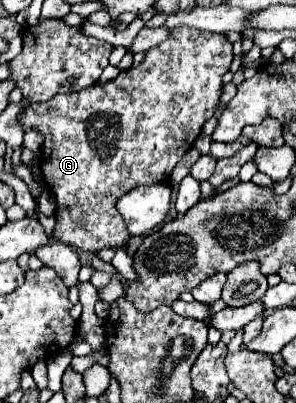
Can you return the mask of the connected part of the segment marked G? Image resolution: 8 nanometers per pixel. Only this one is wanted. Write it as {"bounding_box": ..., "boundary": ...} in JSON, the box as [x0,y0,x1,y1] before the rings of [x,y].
{"bounding_box":[19,29,233,251],"boundary":[[[173,29],[173,37],[147,51],[143,65],[121,71],[107,83],[95,83],[85,91],[57,95],[45,103],[31,103],[19,113],[23,129],[37,129],[45,141],[41,149],[41,173],[47,187],[53,187],[57,201],[55,237],[83,251],[125,245],[129,233],[115,203],[129,189],[139,185],[167,183],[175,163],[189,151],[201,133],[201,125],[217,111],[221,97],[221,75],[233,61],[231,41],[223,33]]]}

